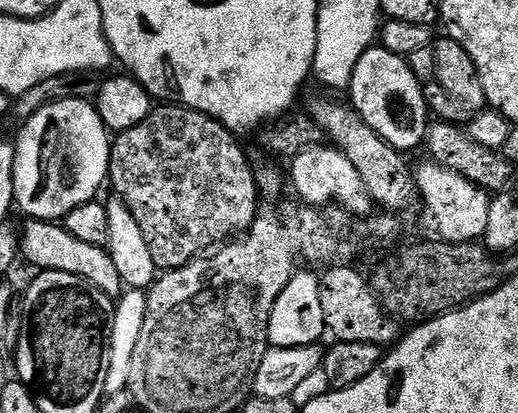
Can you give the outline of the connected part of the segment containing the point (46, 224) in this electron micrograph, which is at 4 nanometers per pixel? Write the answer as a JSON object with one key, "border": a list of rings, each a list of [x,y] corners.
{"border":[[[28,219],[23,222],[24,230],[19,230],[20,255],[29,261],[36,271],[66,271],[66,275],[78,275],[82,280],[89,281],[98,291],[116,299],[121,296],[122,282],[118,275],[118,267],[114,267],[114,259],[107,248],[94,243],[82,243],[82,239],[74,239],[63,224],[50,221]]]}

